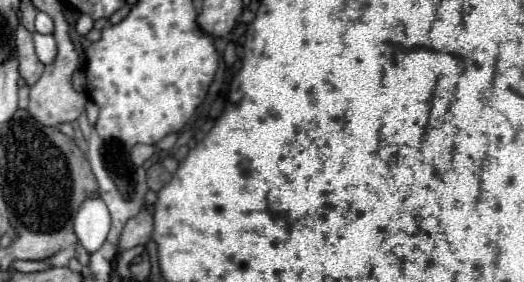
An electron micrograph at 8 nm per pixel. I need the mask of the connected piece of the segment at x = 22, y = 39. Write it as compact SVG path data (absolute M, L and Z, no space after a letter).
M19 24L19 30L17 30L17 60L19 60L19 76L29 86L33 86L41 78L45 66L39 62L35 54L33 32L29 32L23 24Z

